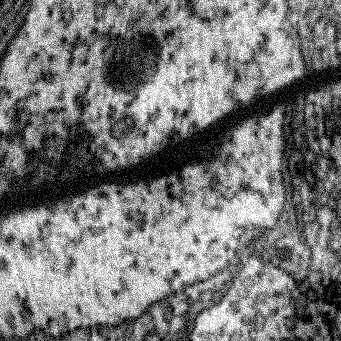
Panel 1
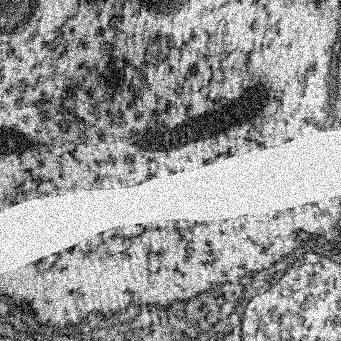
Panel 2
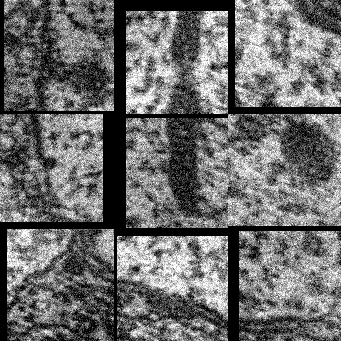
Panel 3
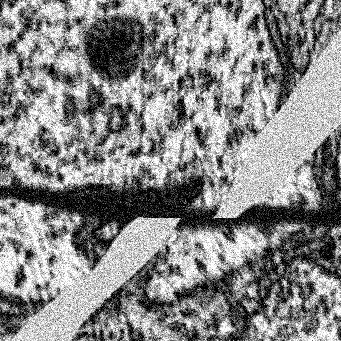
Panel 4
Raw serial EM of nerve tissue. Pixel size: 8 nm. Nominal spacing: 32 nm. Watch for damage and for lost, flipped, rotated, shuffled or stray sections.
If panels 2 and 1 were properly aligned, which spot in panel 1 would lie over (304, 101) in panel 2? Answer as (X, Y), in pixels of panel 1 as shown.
(258, 143)

